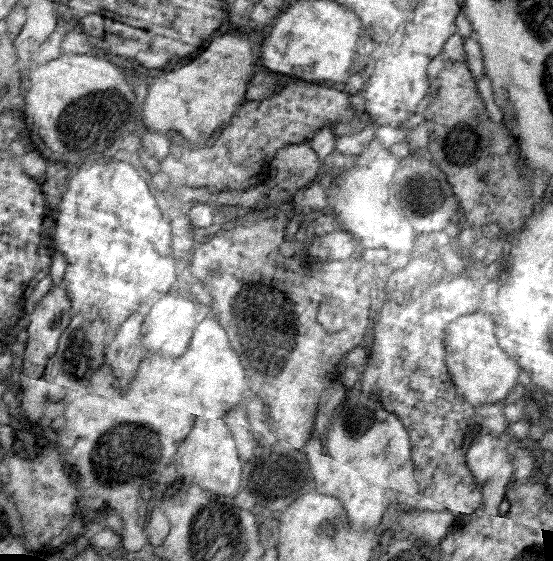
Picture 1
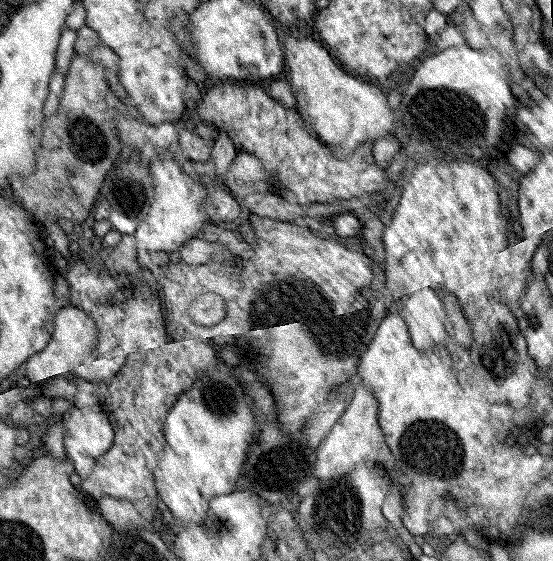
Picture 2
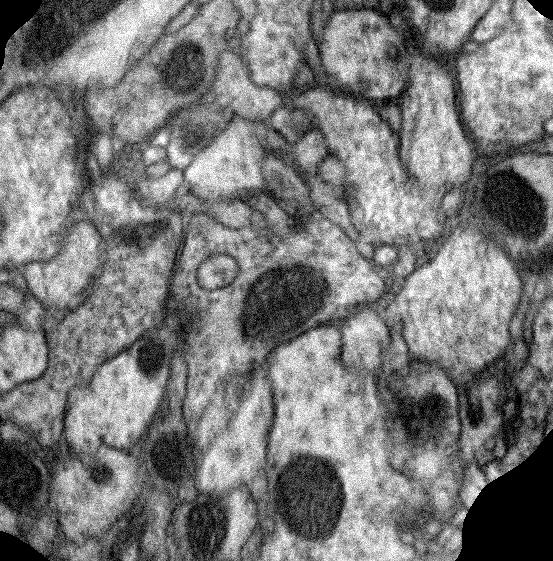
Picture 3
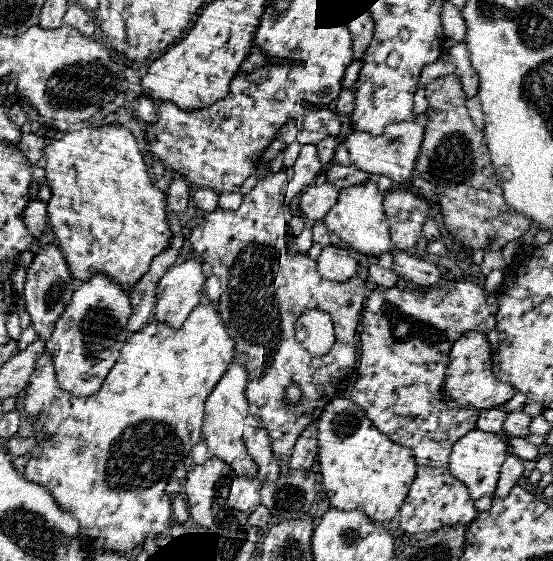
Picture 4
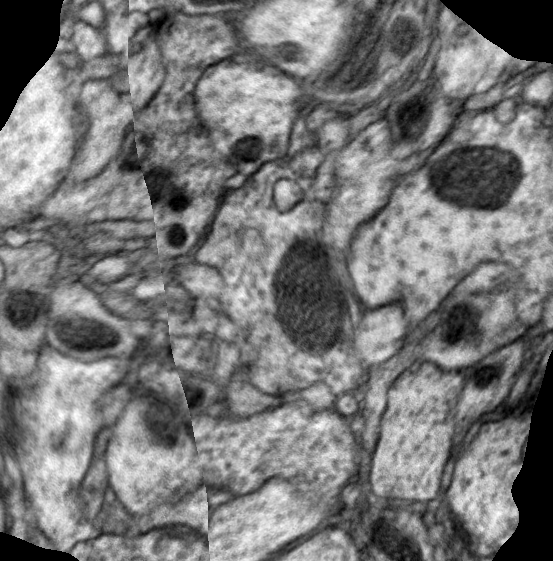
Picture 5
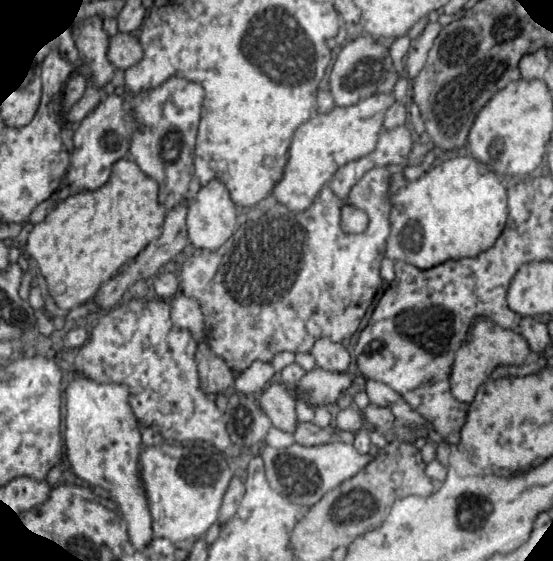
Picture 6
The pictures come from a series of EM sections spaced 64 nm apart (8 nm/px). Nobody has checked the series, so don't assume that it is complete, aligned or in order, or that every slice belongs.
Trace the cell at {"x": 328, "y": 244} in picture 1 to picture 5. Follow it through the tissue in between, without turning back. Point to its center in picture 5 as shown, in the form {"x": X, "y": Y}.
{"x": 202, "y": 280}

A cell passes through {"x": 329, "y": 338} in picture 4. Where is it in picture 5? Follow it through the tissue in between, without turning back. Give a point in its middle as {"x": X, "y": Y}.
{"x": 252, "y": 240}

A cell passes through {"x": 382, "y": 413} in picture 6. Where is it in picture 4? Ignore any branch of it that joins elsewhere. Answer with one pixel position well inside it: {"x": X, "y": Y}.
{"x": 421, "y": 271}

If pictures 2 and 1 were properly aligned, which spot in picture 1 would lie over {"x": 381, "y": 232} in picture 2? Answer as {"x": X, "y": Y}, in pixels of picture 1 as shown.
{"x": 173, "y": 224}

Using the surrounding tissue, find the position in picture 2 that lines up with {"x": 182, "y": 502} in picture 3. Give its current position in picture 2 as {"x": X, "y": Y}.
{"x": 304, "y": 496}

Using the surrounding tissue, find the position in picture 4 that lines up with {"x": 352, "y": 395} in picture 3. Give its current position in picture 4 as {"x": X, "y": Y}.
{"x": 152, "y": 356}

